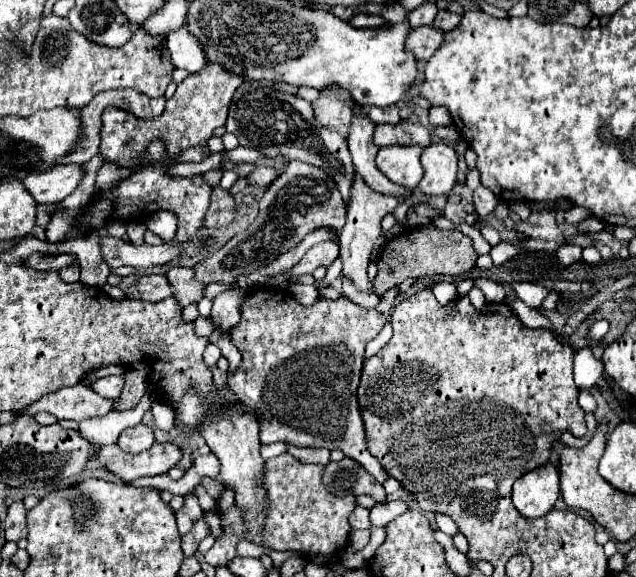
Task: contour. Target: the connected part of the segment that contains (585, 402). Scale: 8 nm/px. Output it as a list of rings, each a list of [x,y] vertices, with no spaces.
[[[581,390],[581,394],[579,394],[579,406],[581,406],[585,412],[595,412],[595,408],[597,408],[597,400],[593,398],[591,392]]]

